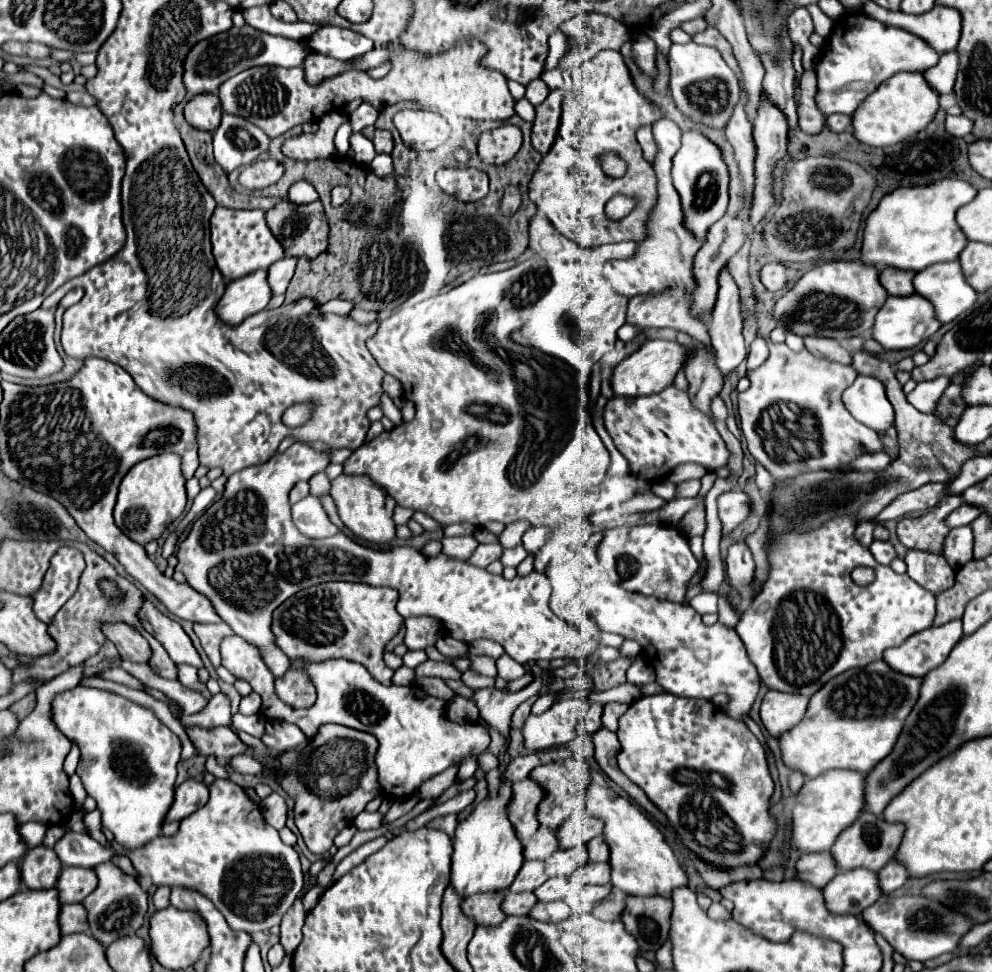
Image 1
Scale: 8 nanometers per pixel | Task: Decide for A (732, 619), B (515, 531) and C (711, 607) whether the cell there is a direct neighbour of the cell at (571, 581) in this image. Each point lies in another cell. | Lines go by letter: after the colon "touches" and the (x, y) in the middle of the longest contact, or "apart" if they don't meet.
A: touches (725, 626)
B: apart
C: touches (695, 610)

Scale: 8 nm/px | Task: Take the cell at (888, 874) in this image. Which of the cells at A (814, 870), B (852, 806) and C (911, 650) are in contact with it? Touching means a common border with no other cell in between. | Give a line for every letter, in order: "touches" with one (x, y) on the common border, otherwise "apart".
A: apart
B: apart
C: apart

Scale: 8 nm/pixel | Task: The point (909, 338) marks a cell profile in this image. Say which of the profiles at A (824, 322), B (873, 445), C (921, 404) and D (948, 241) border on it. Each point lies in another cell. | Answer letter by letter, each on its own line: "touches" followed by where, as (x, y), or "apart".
A: touches (877, 314)
B: apart
C: apart
D: apart

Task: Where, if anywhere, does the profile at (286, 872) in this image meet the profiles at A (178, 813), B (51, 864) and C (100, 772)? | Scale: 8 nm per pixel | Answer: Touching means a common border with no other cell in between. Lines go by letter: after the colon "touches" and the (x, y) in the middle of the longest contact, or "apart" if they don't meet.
A: touches (200, 807)
B: touches (58, 856)
C: touches (136, 847)

